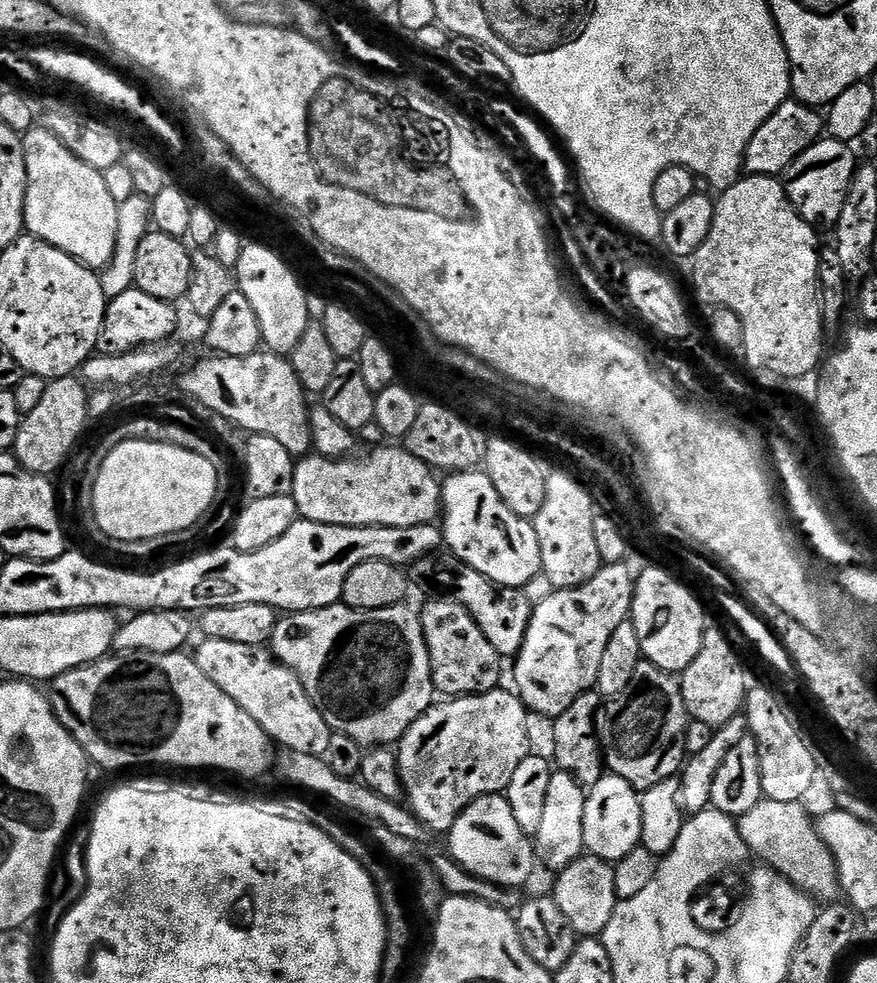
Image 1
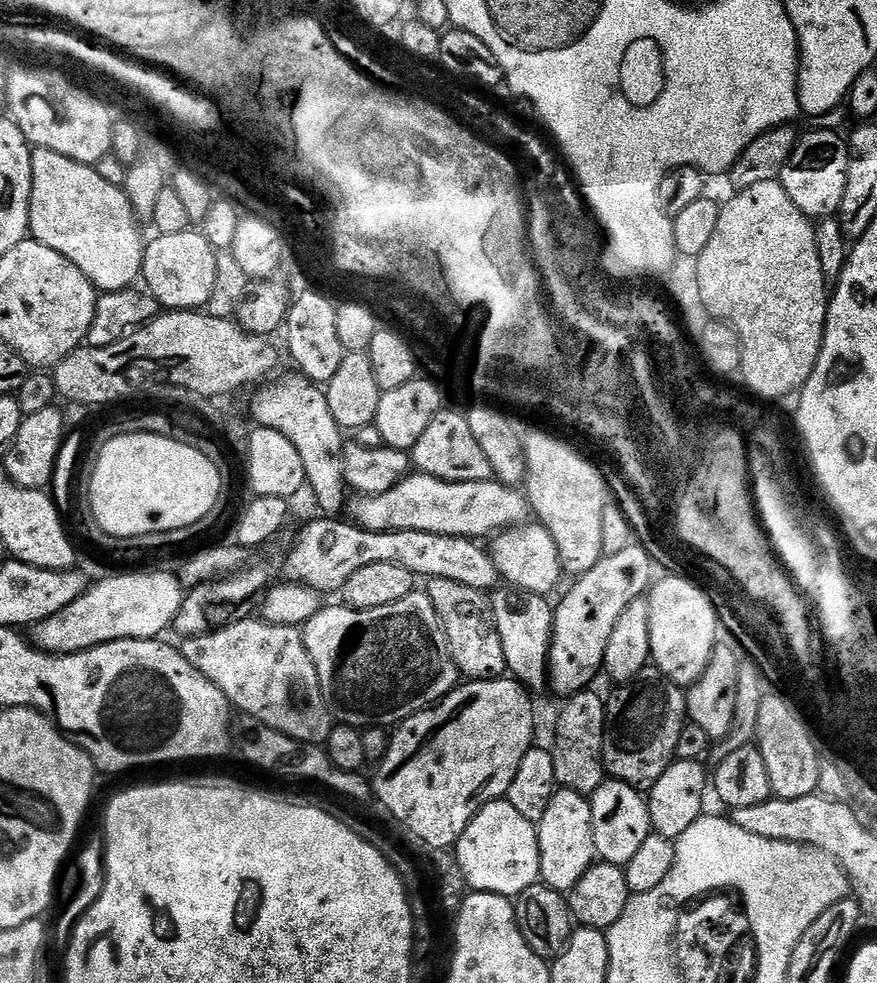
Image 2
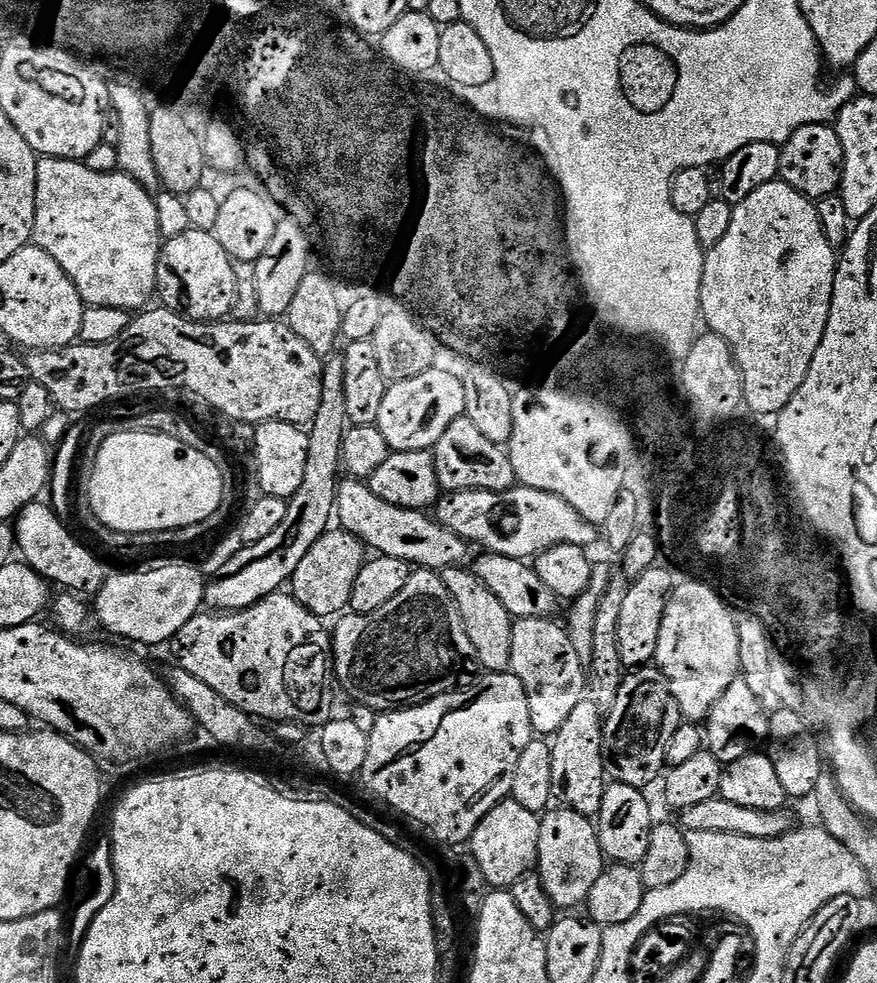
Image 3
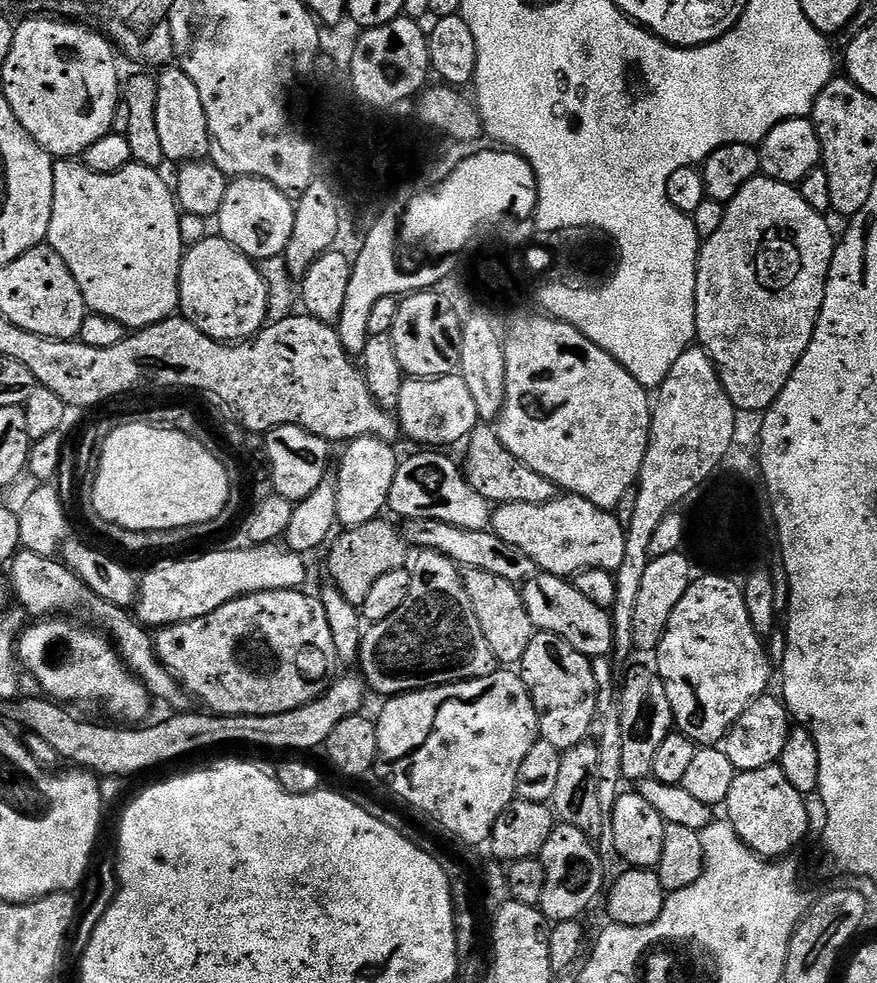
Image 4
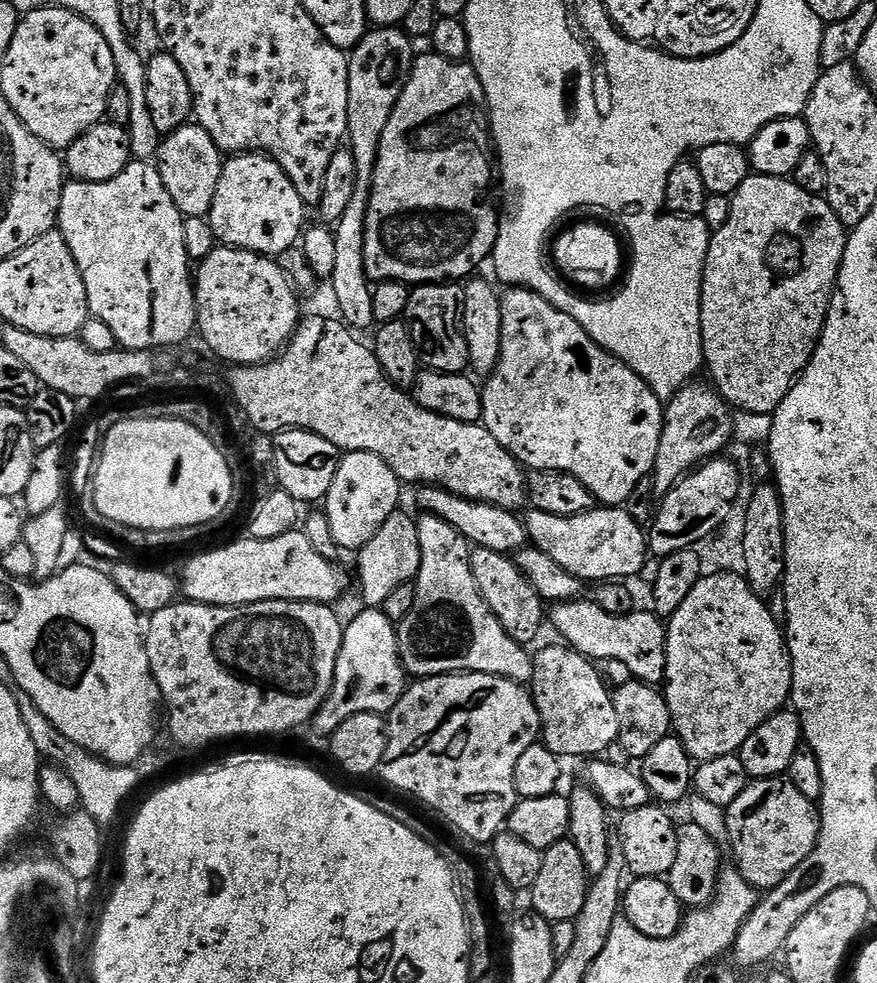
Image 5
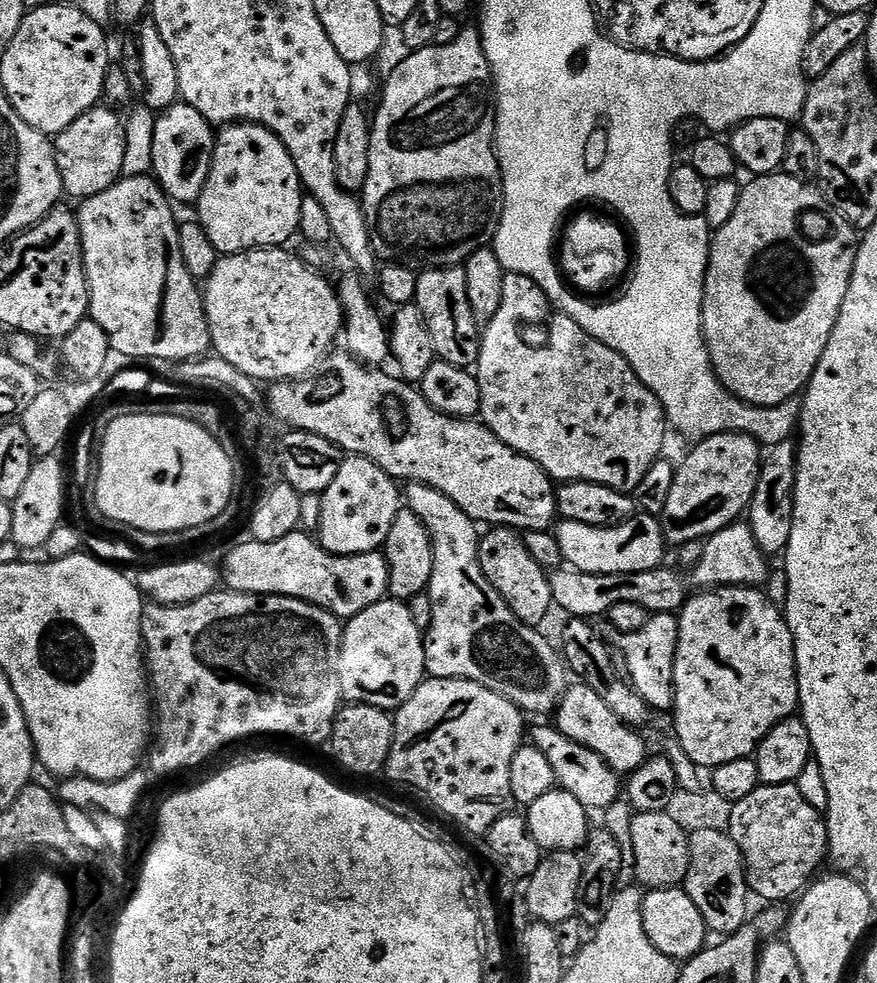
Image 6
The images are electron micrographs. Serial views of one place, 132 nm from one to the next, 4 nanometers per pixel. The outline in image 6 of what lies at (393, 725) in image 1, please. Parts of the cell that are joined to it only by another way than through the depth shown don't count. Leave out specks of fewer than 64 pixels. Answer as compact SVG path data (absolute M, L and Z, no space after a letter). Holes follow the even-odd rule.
M415 482L409 483L406 488L406 506L414 514L418 514L418 518L426 526L426 530L430 534L430 542L432 543L432 582L430 585L430 595L432 598L432 621L428 627L428 631L424 636L424 659L426 668L435 679L438 680L473 680L482 686L486 686L490 690L494 690L498 694L502 694L507 700L512 700L525 713L531 712L548 712L555 713L560 699L570 687L569 669L566 667L566 661L556 648L540 633L539 627L531 624L524 624L510 610L510 606L506 606L506 602L502 598L502 594L498 594L498 590L494 590L494 586L490 586L490 582L486 578L486 574L482 574L482 566L480 565L480 538L482 535L481 529L476 521L469 518L454 502L450 502L450 498L446 498L446 494L442 494L438 490L434 490L425 484Z

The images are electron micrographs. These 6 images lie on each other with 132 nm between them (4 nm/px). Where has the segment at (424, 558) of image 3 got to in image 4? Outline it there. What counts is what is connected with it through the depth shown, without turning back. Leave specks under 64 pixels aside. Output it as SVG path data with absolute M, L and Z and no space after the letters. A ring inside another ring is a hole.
M413 520L407 525L406 539L413 549L449 556L460 568L486 570L517 586L523 585L525 580L535 580L538 575L534 558L529 558L511 542L502 542L491 530L466 530L437 520Z

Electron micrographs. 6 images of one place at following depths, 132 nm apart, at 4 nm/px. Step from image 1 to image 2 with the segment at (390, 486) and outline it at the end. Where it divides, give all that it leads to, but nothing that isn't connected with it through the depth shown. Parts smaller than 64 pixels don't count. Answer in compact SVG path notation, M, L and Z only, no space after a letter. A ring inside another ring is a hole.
M413 471L398 481L390 490L377 496L357 495L356 501L351 501L351 519L367 532L401 532L402 530L422 530L430 534L443 536L467 536L469 538L491 538L497 532L505 532L508 528L518 528L529 519L530 509L528 498L523 491L515 487L502 484L493 478L482 482L466 482L455 484L427 476L424 472Z

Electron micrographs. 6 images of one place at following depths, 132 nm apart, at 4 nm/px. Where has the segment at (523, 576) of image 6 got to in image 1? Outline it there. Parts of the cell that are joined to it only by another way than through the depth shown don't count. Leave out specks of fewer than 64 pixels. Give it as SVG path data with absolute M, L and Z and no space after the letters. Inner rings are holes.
M447 598L428 600L419 609L422 630L430 654L432 684L444 698L477 696L479 692L492 692L501 687L500 664L502 657L486 642L486 634L474 622L464 607Z

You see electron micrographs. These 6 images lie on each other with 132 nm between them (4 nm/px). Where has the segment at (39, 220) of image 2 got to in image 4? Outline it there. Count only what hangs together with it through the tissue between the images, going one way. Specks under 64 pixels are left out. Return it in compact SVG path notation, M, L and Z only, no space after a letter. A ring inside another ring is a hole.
M60 158L54 163L54 210L50 214L50 230L48 231L47 247L53 248L66 262L70 274L74 274L74 282L78 282L78 290L82 290L84 307L89 313L114 318L114 322L122 322L125 329L139 330L149 328L158 322L169 319L180 306L180 267L184 261L186 245L182 242L182 226L180 218L182 209L176 203L176 194L171 183L160 177L161 173L154 168L147 168L135 162L127 164L114 174L98 174L88 169L76 158Z

